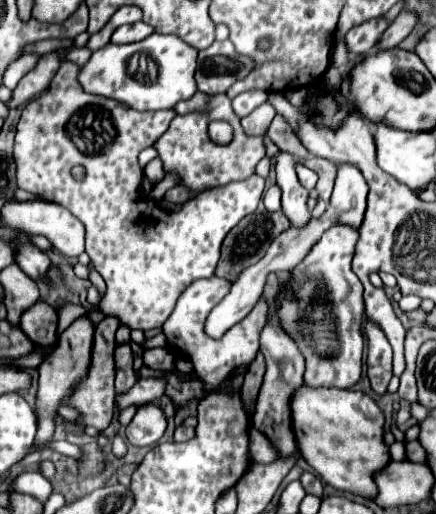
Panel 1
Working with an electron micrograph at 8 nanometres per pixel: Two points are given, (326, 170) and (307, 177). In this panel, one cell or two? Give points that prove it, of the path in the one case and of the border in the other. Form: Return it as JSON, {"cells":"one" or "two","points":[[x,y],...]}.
{"cells":"two","points":[[303,164],[306,167],[308,167],[308,169],[312,169],[312,171],[316,172],[318,180],[315,188]]}

